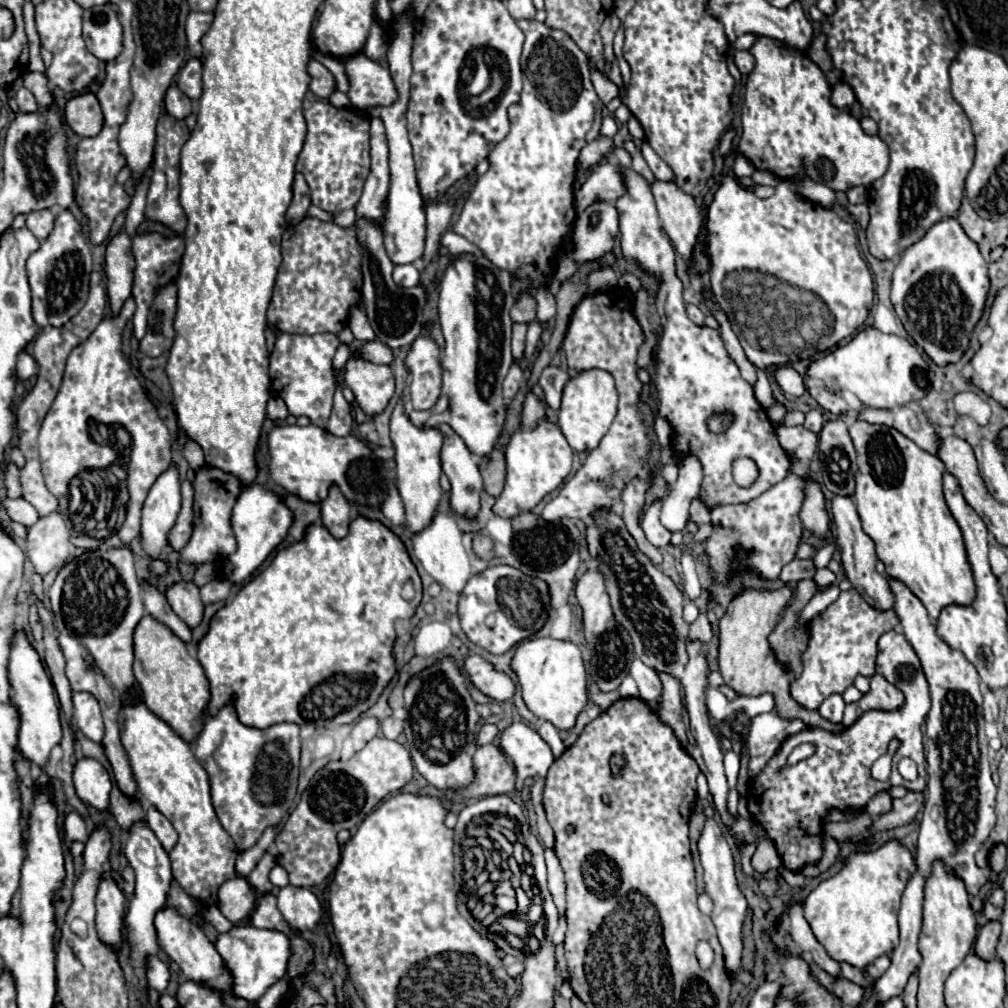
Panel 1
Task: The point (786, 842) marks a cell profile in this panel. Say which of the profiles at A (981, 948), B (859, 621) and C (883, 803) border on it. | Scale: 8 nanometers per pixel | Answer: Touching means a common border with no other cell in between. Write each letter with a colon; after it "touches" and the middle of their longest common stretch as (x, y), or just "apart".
A: apart
B: touches (876, 646)
C: touches (874, 796)

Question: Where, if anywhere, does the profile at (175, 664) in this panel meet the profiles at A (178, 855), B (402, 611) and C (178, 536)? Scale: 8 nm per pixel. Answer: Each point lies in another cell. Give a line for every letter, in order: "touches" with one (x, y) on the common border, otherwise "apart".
A: touches (163, 720)
B: touches (207, 680)
C: apart

